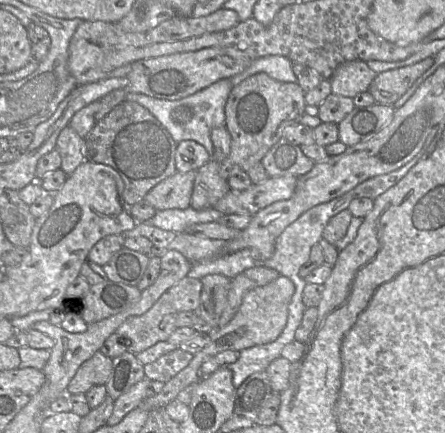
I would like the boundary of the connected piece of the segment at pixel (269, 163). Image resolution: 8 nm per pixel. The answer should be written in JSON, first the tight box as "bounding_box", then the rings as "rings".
{"bounding_box":[261,137,315,177],"rings":[[[282,137],[273,145],[261,160],[269,177],[293,175],[295,177],[308,173],[315,162],[304,155],[298,145]]]}

